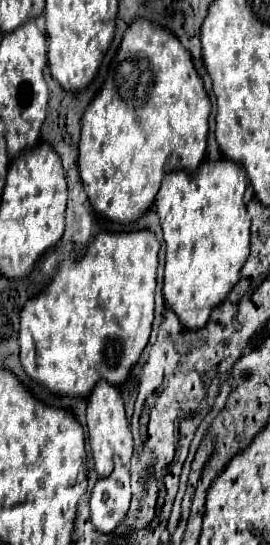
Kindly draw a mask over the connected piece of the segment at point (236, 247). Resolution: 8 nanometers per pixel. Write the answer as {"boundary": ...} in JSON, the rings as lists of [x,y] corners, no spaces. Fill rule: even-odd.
{"boundary":[[[227,158],[215,162],[205,160],[195,174],[187,174],[185,170],[173,170],[163,176],[161,190],[155,200],[155,210],[161,218],[163,238],[167,246],[163,296],[165,302],[179,316],[183,326],[187,328],[205,326],[209,312],[223,302],[223,298],[231,292],[231,288],[237,284],[241,276],[239,272],[249,256],[249,218],[243,202],[245,190],[247,190],[247,174],[243,166]]]}

